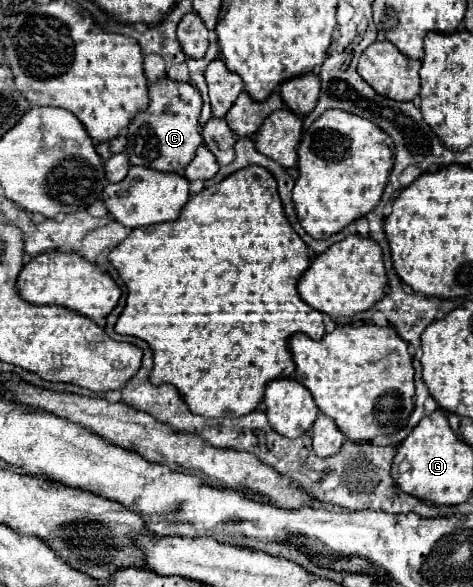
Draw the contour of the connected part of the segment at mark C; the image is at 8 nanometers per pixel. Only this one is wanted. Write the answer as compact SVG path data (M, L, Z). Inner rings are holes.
M162 78L148 84L150 104L138 112L126 128L126 156L130 164L146 166L160 172L182 172L184 166L194 158L196 148L202 144L200 136L200 108L202 96L196 86Z

